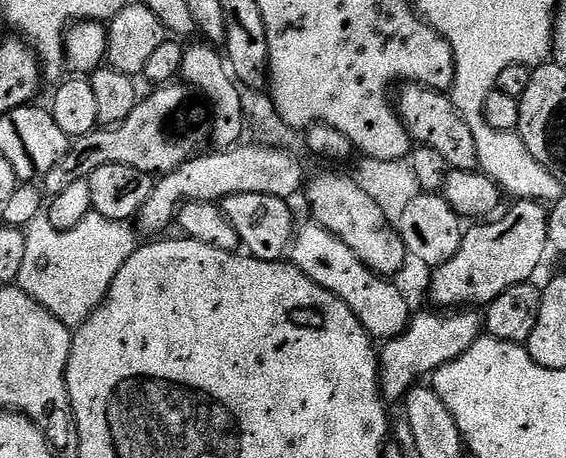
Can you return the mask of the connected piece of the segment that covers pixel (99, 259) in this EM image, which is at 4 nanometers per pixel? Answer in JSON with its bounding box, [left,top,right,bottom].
[17,212,140,328]

